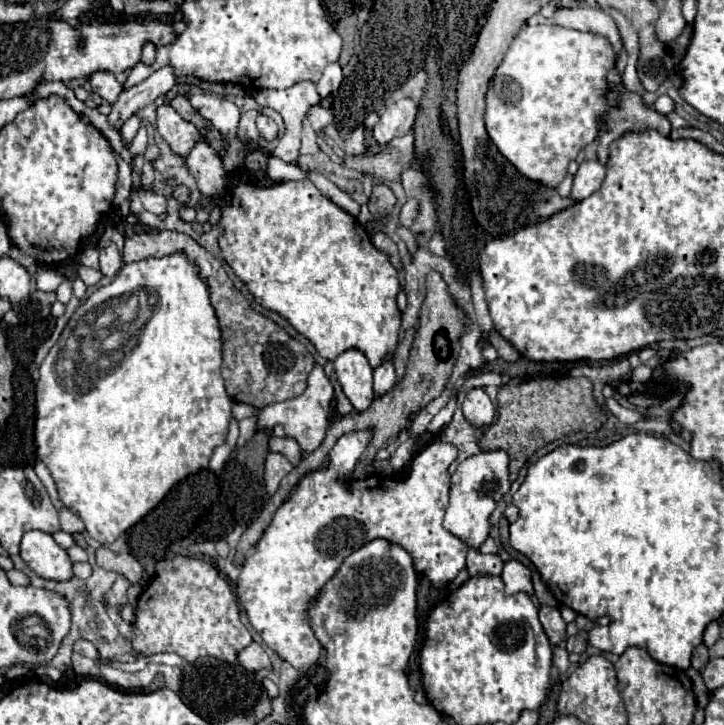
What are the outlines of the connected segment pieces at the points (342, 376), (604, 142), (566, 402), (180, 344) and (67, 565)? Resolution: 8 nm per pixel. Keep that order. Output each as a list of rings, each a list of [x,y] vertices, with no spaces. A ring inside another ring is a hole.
[[[350,348],[334,360],[334,370],[352,406],[358,412],[364,412],[376,398],[372,390],[372,366],[368,358],[360,350]]]
[[[616,66],[606,74],[606,84],[608,84],[608,88],[606,88],[608,112],[606,112],[606,116],[602,116],[602,120],[598,120],[598,162],[600,162],[600,164],[606,164],[606,162],[608,162],[608,146],[610,146],[614,140],[618,140],[618,138],[622,138],[622,136],[626,136],[626,134],[630,134],[630,132],[656,130],[656,132],[660,132],[662,136],[668,136],[668,134],[670,134],[672,126],[670,126],[668,118],[666,118],[664,114],[656,112],[652,106],[646,106],[644,100],[642,100],[642,96],[638,96],[636,92],[626,90]]]
[[[540,378],[518,386],[502,386],[498,390],[498,420],[486,428],[478,446],[482,450],[504,450],[510,456],[510,480],[518,478],[518,470],[546,442],[554,442],[574,432],[594,432],[606,422],[606,412],[592,398],[592,382],[588,378]]]
[[[184,254],[124,264],[118,276],[90,298],[108,298],[102,310],[106,312],[114,310],[116,302],[112,300],[130,296],[138,292],[138,288],[150,288],[150,292],[158,296],[154,316],[144,322],[142,330],[134,326],[128,328],[128,324],[120,328],[120,322],[116,322],[116,326],[112,324],[112,328],[108,328],[108,336],[104,338],[92,336],[90,340],[74,340],[70,336],[84,320],[70,320],[60,342],[40,364],[40,380],[36,384],[36,454],[48,466],[64,508],[80,516],[86,532],[102,546],[112,544],[118,534],[144,518],[176,482],[208,468],[214,448],[226,440],[228,422],[232,418],[232,400],[224,390],[220,374],[220,326],[210,304],[208,286],[200,280],[198,268]],[[110,338],[124,338],[124,344],[102,346],[102,342]]]
[[[30,530],[22,536],[20,544],[22,560],[42,578],[50,580],[70,580],[72,562],[64,548],[60,548],[54,538],[46,532]]]

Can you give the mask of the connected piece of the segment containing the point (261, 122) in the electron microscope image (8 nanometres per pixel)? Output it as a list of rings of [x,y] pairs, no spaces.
[[[258,114],[258,118],[256,118],[256,126],[258,126],[258,130],[260,130],[260,134],[262,134],[264,140],[274,140],[276,134],[278,134],[276,122],[274,122],[272,118],[264,116],[264,114]]]

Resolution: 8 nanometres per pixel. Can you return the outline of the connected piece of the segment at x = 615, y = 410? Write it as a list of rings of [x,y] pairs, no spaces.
[[[606,384],[603,388],[603,395],[606,398],[606,409],[612,415],[614,415],[620,422],[630,425],[638,420],[644,419],[642,414],[639,414],[636,410],[622,407],[613,398],[613,389],[610,385]]]

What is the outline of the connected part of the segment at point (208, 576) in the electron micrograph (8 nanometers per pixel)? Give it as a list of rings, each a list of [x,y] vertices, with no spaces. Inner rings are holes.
[[[174,556],[156,564],[156,576],[140,594],[136,620],[132,624],[132,648],[144,656],[158,652],[176,652],[186,662],[202,656],[214,656],[234,664],[242,648],[252,642],[248,628],[240,620],[240,608],[226,578],[198,558]]]

